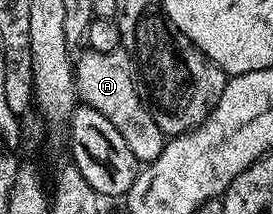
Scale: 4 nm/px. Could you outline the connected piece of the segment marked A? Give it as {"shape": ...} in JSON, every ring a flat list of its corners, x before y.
{"shape":[[123,48,111,52,95,52,86,49,85,55,75,62,75,85,78,99,84,105,95,108,95,112,103,112,111,124,115,124,119,136,127,140,127,148,135,152,138,163,154,162,163,152,167,136,155,124,154,111,141,97,138,79,135,77,133,58]]}

